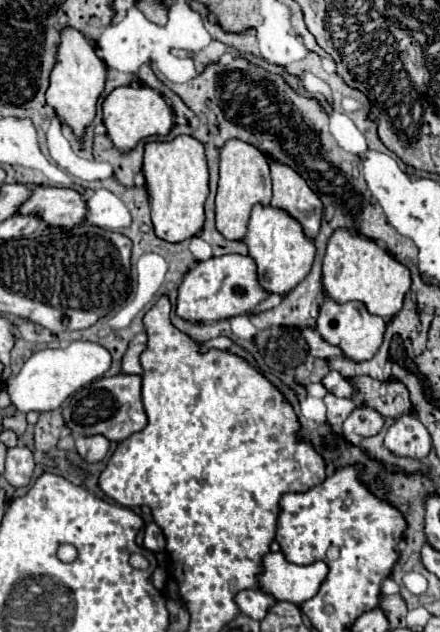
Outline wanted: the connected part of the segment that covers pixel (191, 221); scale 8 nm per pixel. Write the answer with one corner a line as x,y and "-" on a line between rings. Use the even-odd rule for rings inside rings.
177,135
173,141
145,143
143,175
151,195
151,219
157,237
177,243
197,235
205,221
203,205
209,195
207,155
201,141
191,135

